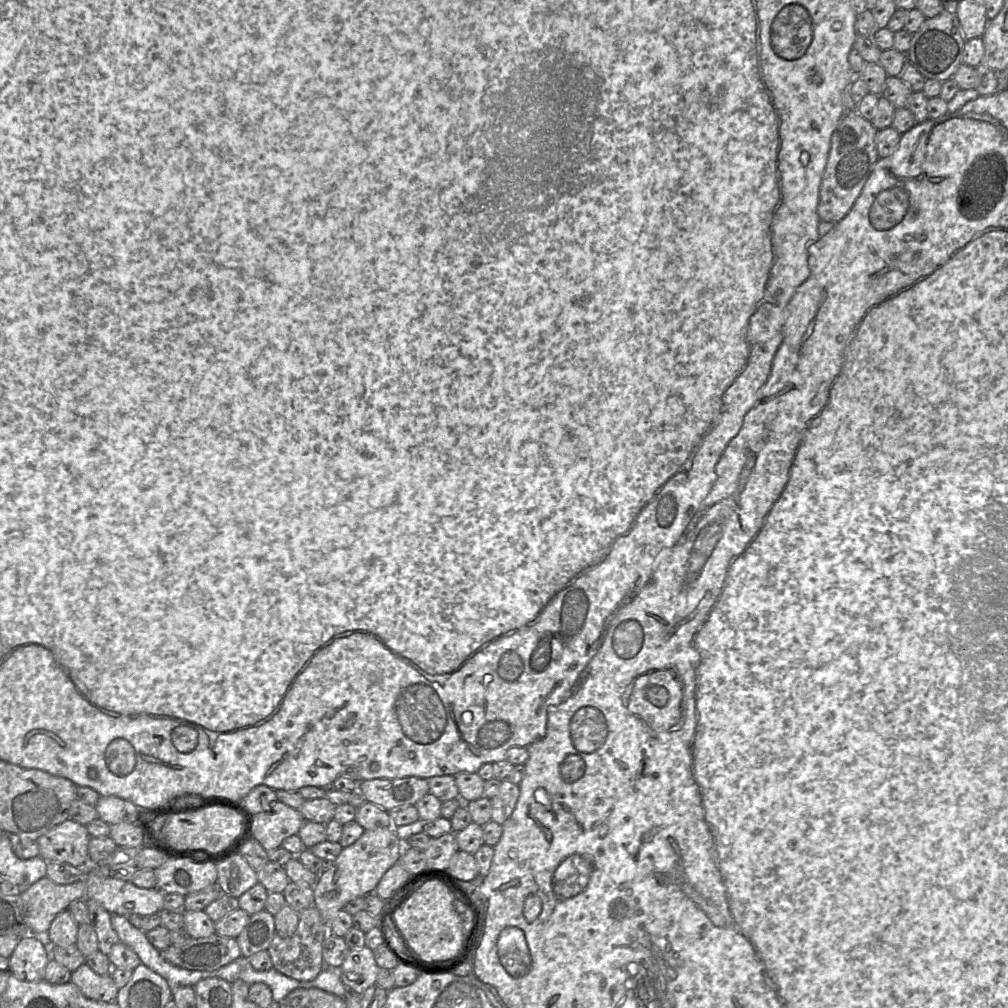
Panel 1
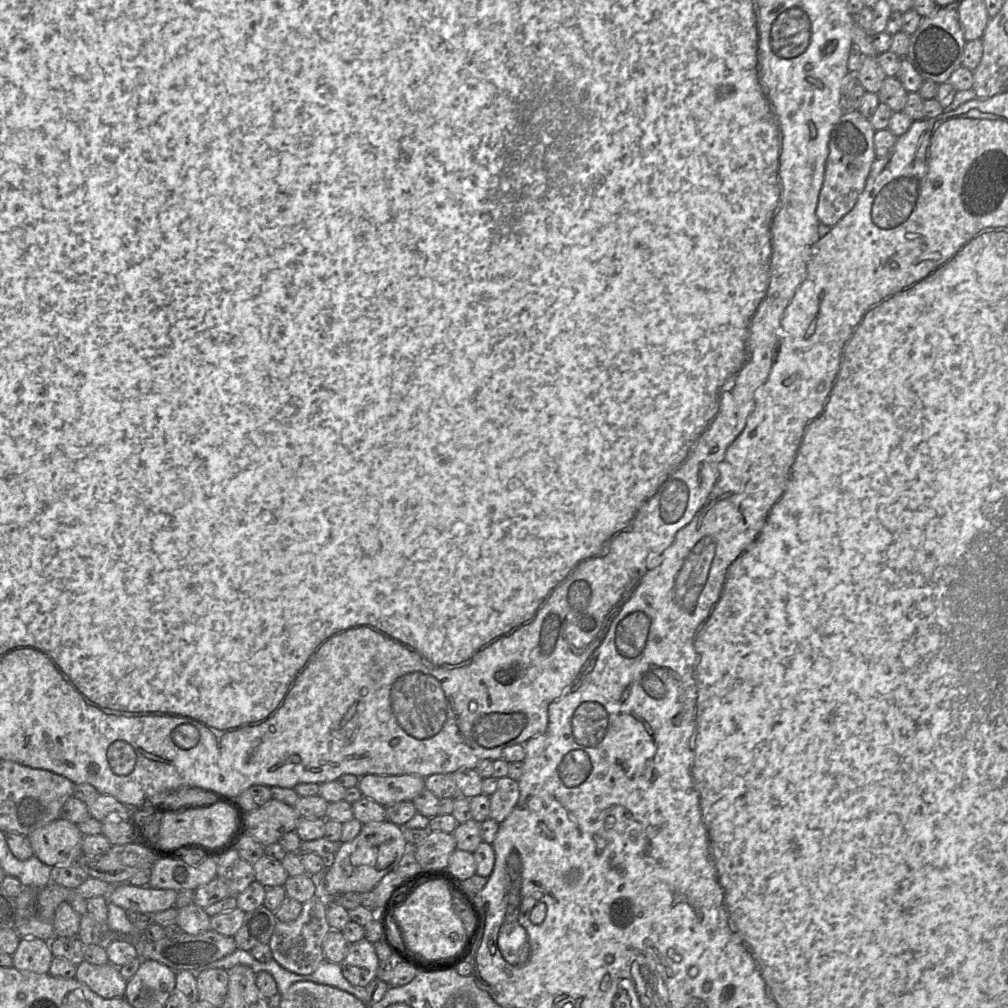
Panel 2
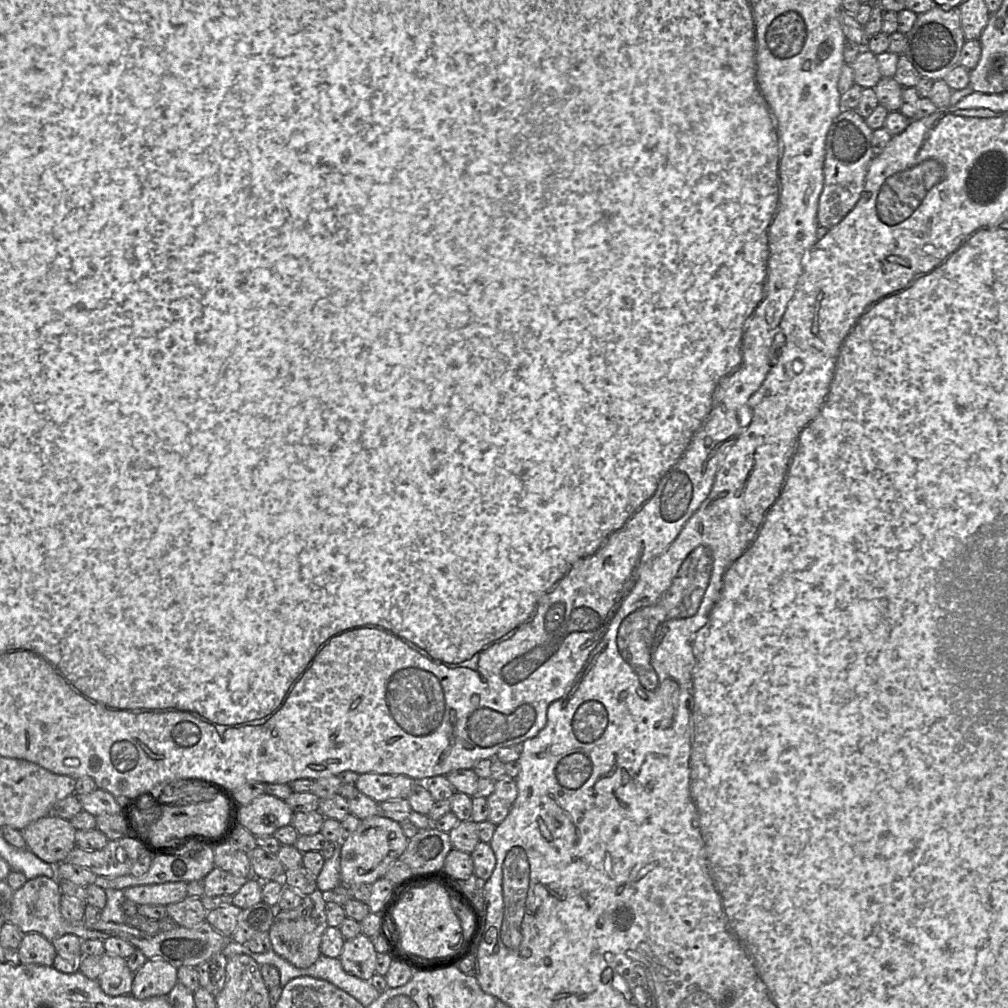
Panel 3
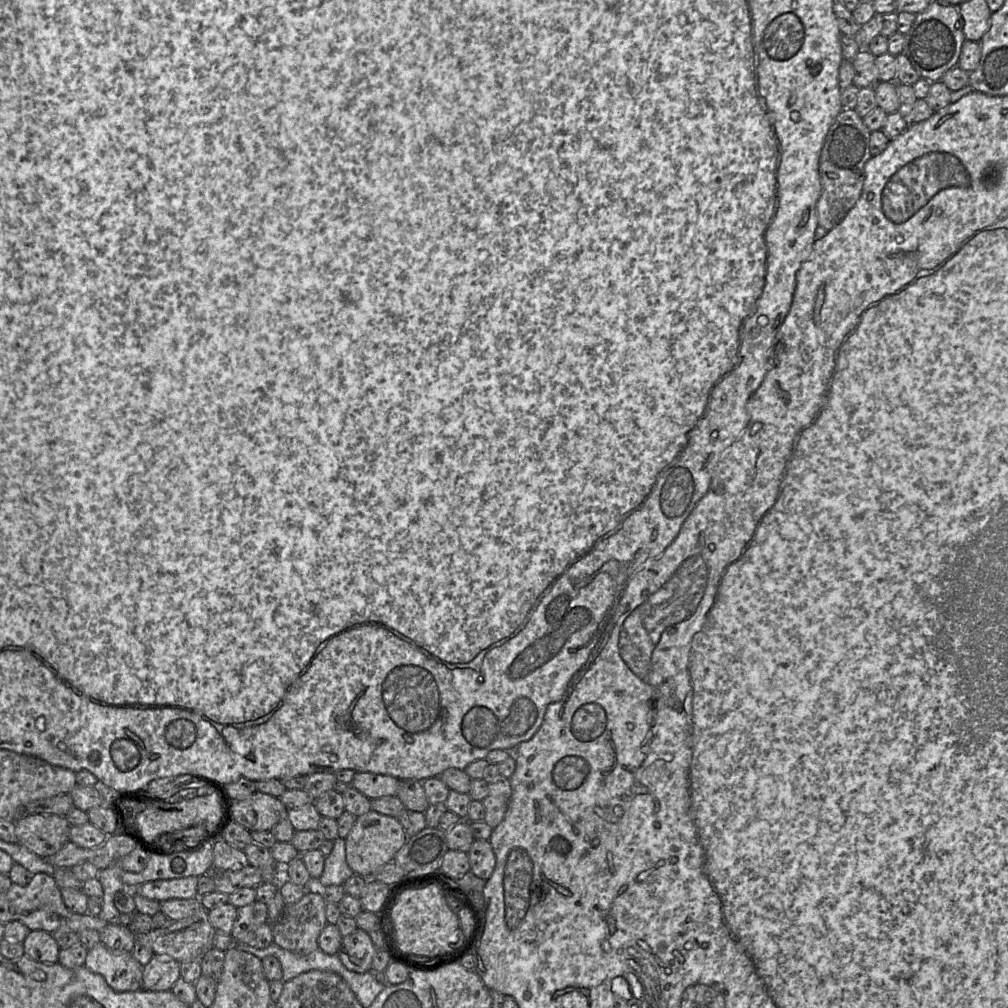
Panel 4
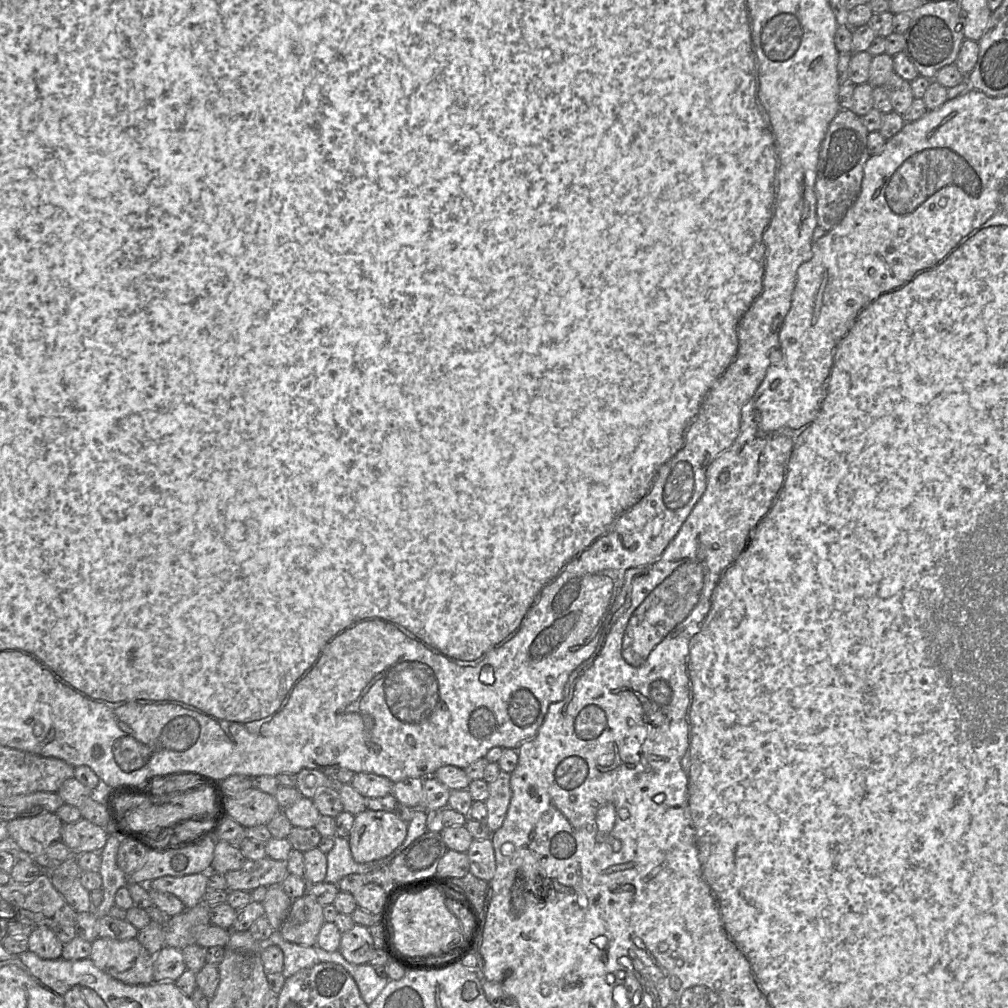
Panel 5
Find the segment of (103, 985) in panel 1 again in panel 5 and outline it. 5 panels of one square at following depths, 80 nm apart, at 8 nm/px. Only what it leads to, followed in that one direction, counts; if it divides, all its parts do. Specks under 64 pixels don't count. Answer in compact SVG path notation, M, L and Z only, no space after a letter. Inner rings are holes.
M97 937L89 958L100 970L123 983L146 985L154 982L155 956L136 939Z

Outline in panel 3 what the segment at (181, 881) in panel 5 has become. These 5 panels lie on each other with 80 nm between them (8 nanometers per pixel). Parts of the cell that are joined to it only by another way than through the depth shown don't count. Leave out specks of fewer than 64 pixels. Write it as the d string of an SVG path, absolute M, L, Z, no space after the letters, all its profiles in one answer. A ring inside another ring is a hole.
M187 882L137 885L123 890L124 897L137 905L176 903L187 897Z

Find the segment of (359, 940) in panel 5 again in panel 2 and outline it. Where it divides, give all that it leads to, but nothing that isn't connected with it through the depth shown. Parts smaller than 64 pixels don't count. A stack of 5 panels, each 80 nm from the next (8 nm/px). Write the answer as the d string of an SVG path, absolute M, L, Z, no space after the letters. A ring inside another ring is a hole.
M364 938L348 945L340 966L344 978L351 985L365 988L376 978L379 962L374 945Z

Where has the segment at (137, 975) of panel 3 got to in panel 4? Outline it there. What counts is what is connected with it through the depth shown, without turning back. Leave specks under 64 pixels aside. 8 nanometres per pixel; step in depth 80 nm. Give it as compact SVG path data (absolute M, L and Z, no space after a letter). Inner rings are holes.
M154 955L143 968L142 989L168 991L179 978L179 962L169 956Z

